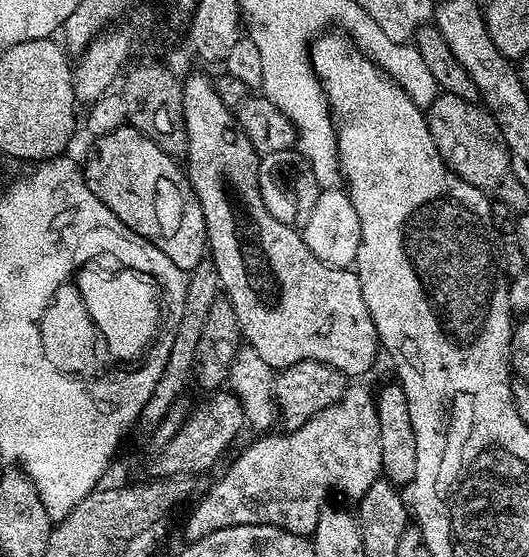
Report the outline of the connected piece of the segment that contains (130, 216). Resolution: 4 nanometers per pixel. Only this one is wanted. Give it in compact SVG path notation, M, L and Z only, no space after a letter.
M125 125L106 133L95 140L88 160L83 160L84 180L88 187L138 237L146 237L178 269L190 273L203 261L208 251L208 230L202 205L192 192L188 182L173 156L167 155L150 137L146 137L137 127Z

